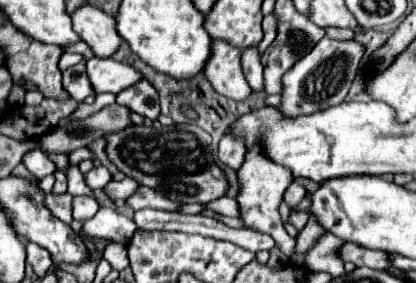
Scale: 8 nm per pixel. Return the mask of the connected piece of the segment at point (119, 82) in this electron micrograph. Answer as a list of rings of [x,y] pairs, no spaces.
[[[87,59],[87,77],[95,93],[119,93],[125,87],[135,85],[141,79],[141,73],[127,63],[115,59]]]

